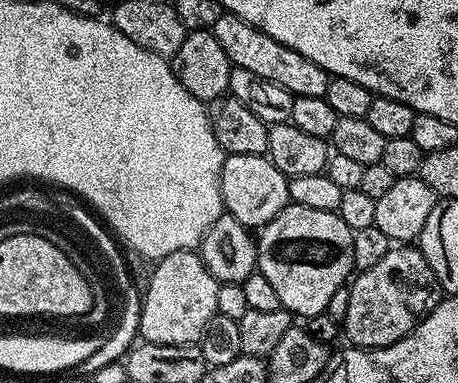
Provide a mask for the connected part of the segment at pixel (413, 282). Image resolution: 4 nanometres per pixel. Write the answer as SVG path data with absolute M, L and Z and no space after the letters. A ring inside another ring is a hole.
M410 243L391 247L376 267L361 270L349 290L344 337L350 340L347 342L351 346L360 349L379 349L408 336L416 324L414 313L425 315L440 300L438 280L432 275L432 267L428 267L428 259L424 259L421 249Z

